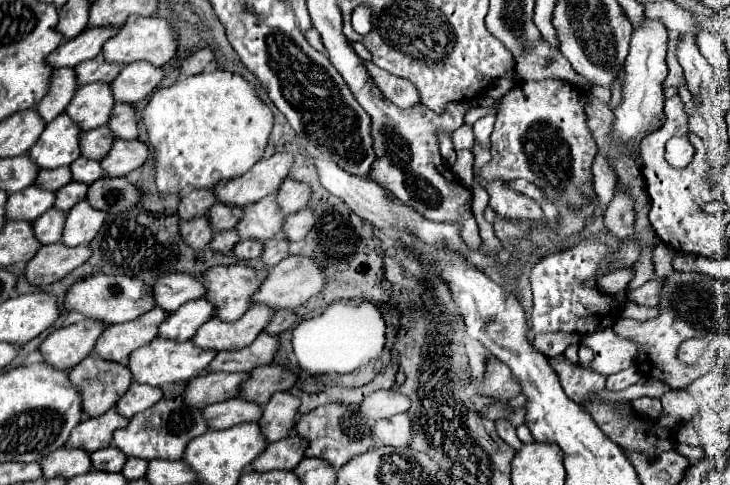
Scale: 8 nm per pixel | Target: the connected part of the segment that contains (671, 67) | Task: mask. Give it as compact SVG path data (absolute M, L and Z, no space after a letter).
M672 38L668 42L668 78L664 82L664 86L686 86L686 80L684 80L684 74L682 74L682 68L680 64L676 62L676 54L674 54L674 48L676 48L676 38Z

